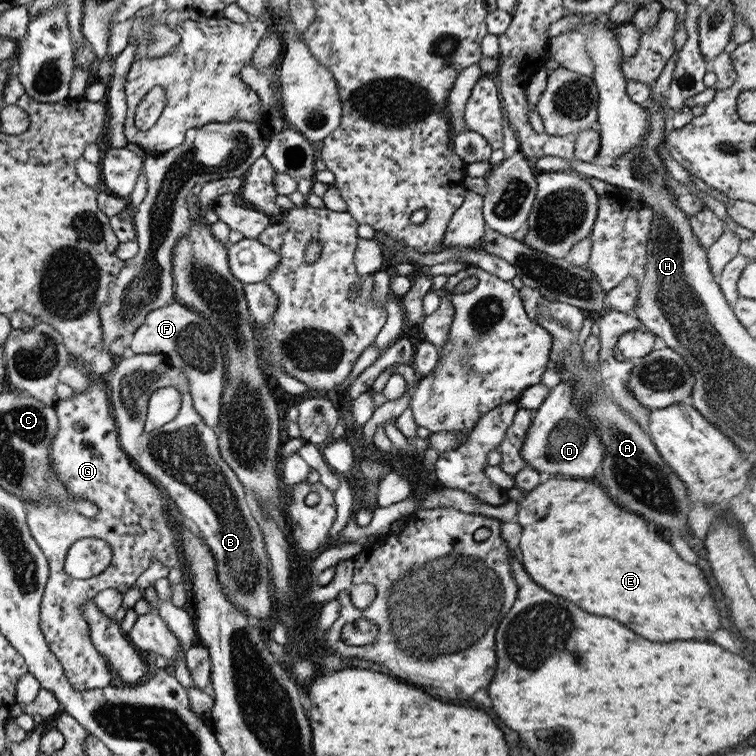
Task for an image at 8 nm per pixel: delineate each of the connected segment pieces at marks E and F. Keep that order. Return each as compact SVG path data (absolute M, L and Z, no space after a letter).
M550 476L548 480L543 483L537 483L529 493L523 495L523 499L517 503L517 524L521 526L521 534L519 534L519 552L521 553L521 566L523 570L529 575L529 578L541 586L543 590L559 596L559 598L565 598L569 602L573 602L575 606L579 606L581 610L589 612L589 614L597 614L597 616L609 616L617 622L621 622L625 628L633 630L635 634L643 636L643 638L649 638L653 642L669 642L671 638L673 640L693 640L693 638L699 638L699 640L705 640L715 628L719 628L719 616L717 616L717 608L715 608L715 602L711 600L711 596L707 596L707 584L705 584L705 578L701 576L699 568L695 568L693 564L687 564L683 562L667 542L663 542L661 538L657 538L653 532L649 532L647 528L646 520L639 518L637 514L629 514L629 512L623 512L621 508L617 508L611 500L610 496L604 491L604 487L595 480L579 479L579 478L567 478L563 476Z
M177 302L150 310L145 320L131 334L129 348L134 354L165 355L173 367L183 371L187 377L191 407L207 426L212 429L216 426L221 390L225 384L224 356L219 335L206 318Z

